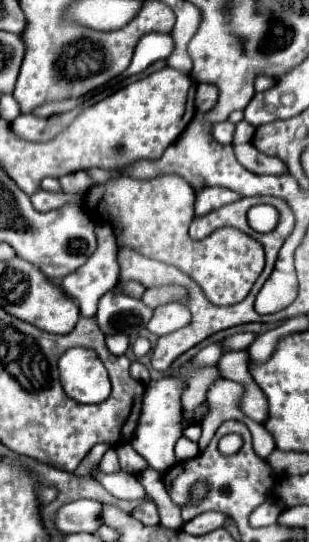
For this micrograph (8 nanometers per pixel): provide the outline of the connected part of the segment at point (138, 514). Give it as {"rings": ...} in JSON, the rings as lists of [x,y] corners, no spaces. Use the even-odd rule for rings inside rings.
{"rings":[[[144,501],[138,509],[132,511],[132,515],[134,515],[140,523],[144,523],[144,525],[158,525],[158,523],[160,523],[158,509],[156,509],[156,505],[154,505],[152,501]]]}

